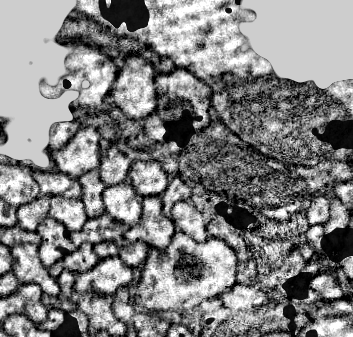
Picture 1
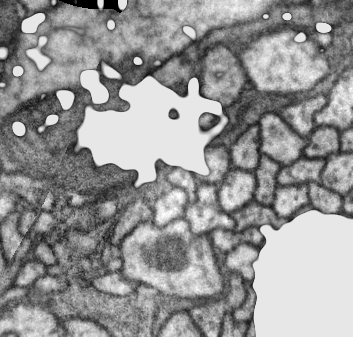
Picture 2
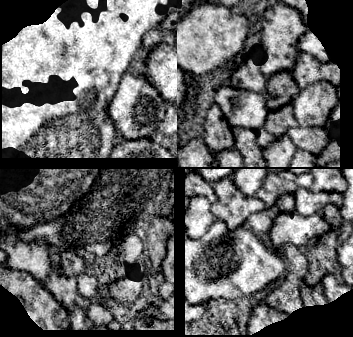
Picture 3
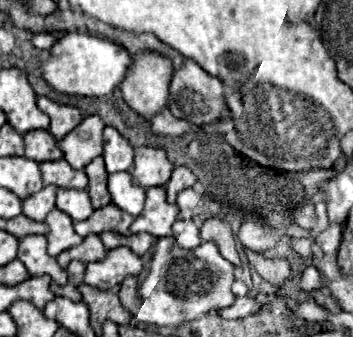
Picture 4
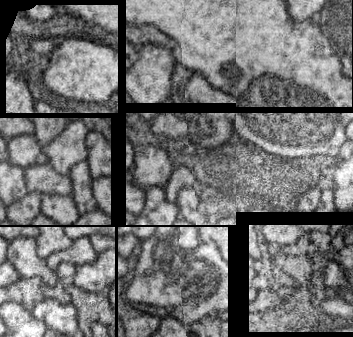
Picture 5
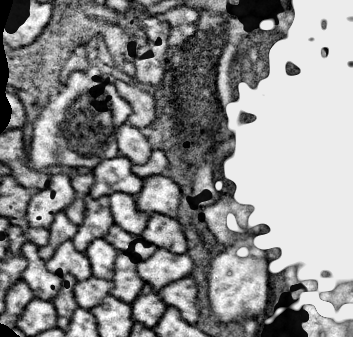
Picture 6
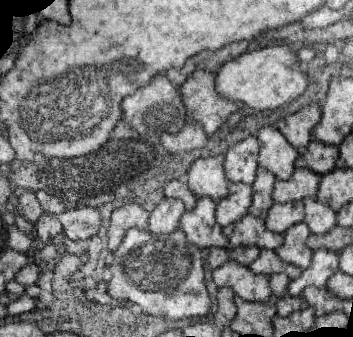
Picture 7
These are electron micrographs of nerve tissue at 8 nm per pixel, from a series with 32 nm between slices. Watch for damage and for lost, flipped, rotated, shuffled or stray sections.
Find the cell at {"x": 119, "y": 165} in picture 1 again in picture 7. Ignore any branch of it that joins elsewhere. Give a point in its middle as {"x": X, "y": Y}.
{"x": 241, "y": 160}

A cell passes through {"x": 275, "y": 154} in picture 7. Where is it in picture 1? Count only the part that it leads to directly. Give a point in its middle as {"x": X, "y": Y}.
{"x": 81, "y": 154}

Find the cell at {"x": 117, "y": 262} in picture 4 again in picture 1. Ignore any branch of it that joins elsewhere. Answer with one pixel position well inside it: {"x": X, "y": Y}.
{"x": 109, "y": 274}

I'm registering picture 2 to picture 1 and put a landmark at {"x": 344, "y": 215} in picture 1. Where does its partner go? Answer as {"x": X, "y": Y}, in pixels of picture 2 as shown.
{"x": 2, "y": 229}

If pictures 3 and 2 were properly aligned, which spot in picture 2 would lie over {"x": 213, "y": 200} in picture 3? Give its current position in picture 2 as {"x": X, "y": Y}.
{"x": 191, "y": 198}

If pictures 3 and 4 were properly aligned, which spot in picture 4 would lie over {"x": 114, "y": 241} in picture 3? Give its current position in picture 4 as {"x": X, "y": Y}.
{"x": 260, "y": 221}

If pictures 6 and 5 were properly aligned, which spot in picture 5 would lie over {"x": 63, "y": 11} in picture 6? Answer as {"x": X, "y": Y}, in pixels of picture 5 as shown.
{"x": 310, "y": 327}

